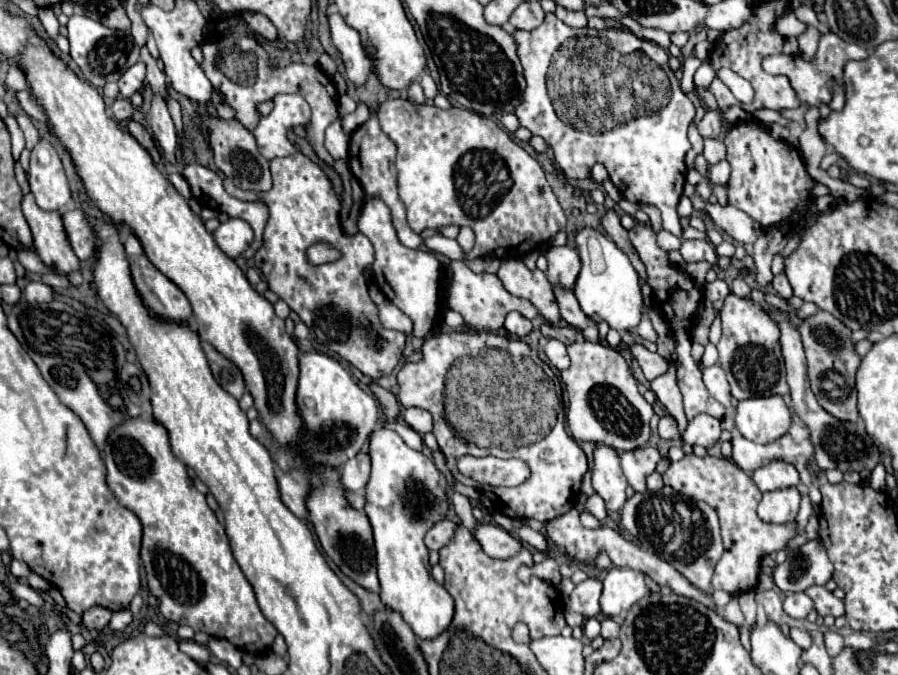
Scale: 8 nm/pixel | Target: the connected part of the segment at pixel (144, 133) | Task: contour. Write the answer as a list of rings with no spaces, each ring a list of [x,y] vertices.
[[[130,120],[130,124],[128,124],[128,132],[146,148],[146,150],[150,150],[154,156],[156,156],[156,160],[160,158],[158,156],[158,150],[156,150],[156,144],[154,144],[154,140],[152,140],[152,136],[148,134],[148,130],[142,126],[142,124],[138,124],[138,122],[134,122],[134,120]]]

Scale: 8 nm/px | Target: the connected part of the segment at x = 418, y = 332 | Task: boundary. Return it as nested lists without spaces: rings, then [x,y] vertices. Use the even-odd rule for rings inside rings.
[[[368,198],[362,214],[358,218],[358,230],[372,242],[376,260],[372,264],[372,272],[376,276],[376,284],[384,292],[384,296],[394,302],[410,320],[414,322],[414,336],[426,336],[434,324],[438,310],[438,282],[440,282],[440,262],[428,250],[410,250],[402,246],[396,236],[392,214],[388,206],[380,198]]]

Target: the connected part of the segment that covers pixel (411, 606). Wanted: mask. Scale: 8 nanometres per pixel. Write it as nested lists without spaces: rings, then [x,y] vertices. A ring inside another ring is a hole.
[[[376,428],[370,434],[370,462],[372,462],[372,474],[366,488],[366,506],[364,514],[370,520],[372,532],[374,532],[374,550],[376,550],[376,568],[378,568],[378,580],[380,580],[380,598],[386,606],[400,612],[404,622],[414,630],[414,634],[420,640],[436,638],[454,616],[454,600],[448,594],[444,586],[440,586],[432,574],[428,564],[428,548],[424,544],[424,534],[440,520],[446,518],[450,502],[446,496],[446,490],[442,488],[440,470],[436,468],[434,460],[424,456],[422,452],[416,452],[406,446],[406,442],[390,428]]]

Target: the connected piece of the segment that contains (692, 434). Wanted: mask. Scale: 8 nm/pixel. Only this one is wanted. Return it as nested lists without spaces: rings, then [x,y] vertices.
[[[700,414],[688,422],[686,430],[682,432],[682,440],[690,446],[698,444],[698,446],[704,446],[708,450],[718,442],[720,432],[722,432],[720,420],[708,416],[708,414]]]

